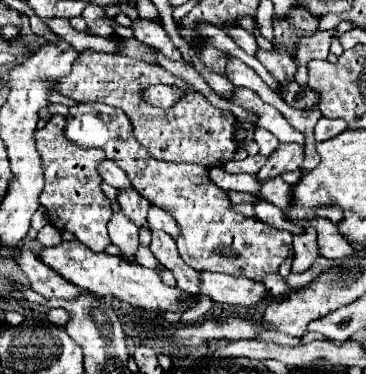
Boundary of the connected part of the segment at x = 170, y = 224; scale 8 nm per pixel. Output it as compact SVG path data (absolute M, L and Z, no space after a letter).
M151 206L151 208L149 208L147 224L149 224L149 228L151 228L151 230L163 230L163 232L171 234L173 238L177 238L177 234L179 234L179 226L177 226L175 218L173 218L171 214L167 214L165 210L155 208L155 206Z

